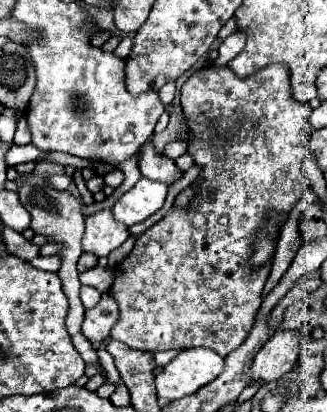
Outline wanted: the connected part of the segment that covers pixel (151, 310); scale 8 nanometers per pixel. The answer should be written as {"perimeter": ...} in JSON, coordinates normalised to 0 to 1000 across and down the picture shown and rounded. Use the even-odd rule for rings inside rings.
{"perimeter":[[[823,155],[810,165],[798,165],[792,175],[768,180],[761,189],[731,189],[719,184],[700,160],[645,160],[645,165],[621,165],[596,180],[584,180],[572,189],[572,199],[554,209],[554,267],[560,267],[560,306],[566,306],[566,325],[554,330],[554,340],[572,345],[572,374],[590,383],[596,403],[615,408],[615,422],[596,437],[596,456],[602,471],[572,490],[572,500],[541,505],[529,500],[498,534],[486,534],[480,544],[468,544],[456,558],[443,558],[419,583],[407,607],[394,612],[394,621],[352,650],[352,684],[333,704],[333,714],[352,723],[358,743],[364,743],[364,777],[339,801],[339,820],[364,825],[376,835],[388,835],[394,845],[413,850],[437,850],[437,854],[486,854],[486,850],[560,850],[560,845],[590,845],[590,840],[621,840],[621,845],[645,845],[657,850],[670,864],[694,864],[706,850],[719,850],[725,840],[743,835],[743,825],[755,820],[774,782],[780,782],[780,762],[804,733],[798,704],[810,694],[810,680],[823,670],[823,650],[829,636],[804,641],[804,646],[768,646],[768,621],[780,612],[780,587],[792,578],[792,563],[810,558],[810,573],[841,583],[847,578],[847,558],[865,549],[859,529],[847,529],[847,544],[829,544],[817,529],[817,515],[835,510],[847,524],[878,524],[890,515],[890,505],[908,495],[920,466],[939,451],[939,427],[927,417],[927,388],[945,374],[945,335],[951,335],[951,301],[945,301],[945,277],[951,262],[945,252],[908,248],[890,228],[890,199],[884,199],[884,170],[865,155]]]}

